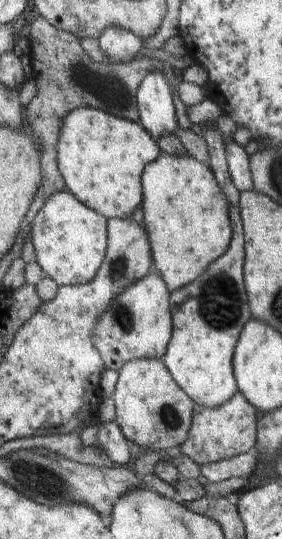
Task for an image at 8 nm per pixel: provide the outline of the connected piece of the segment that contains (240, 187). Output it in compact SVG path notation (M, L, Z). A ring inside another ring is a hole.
M232 139L225 143L226 164L234 188L241 194L254 190L250 172L249 149L238 146Z

